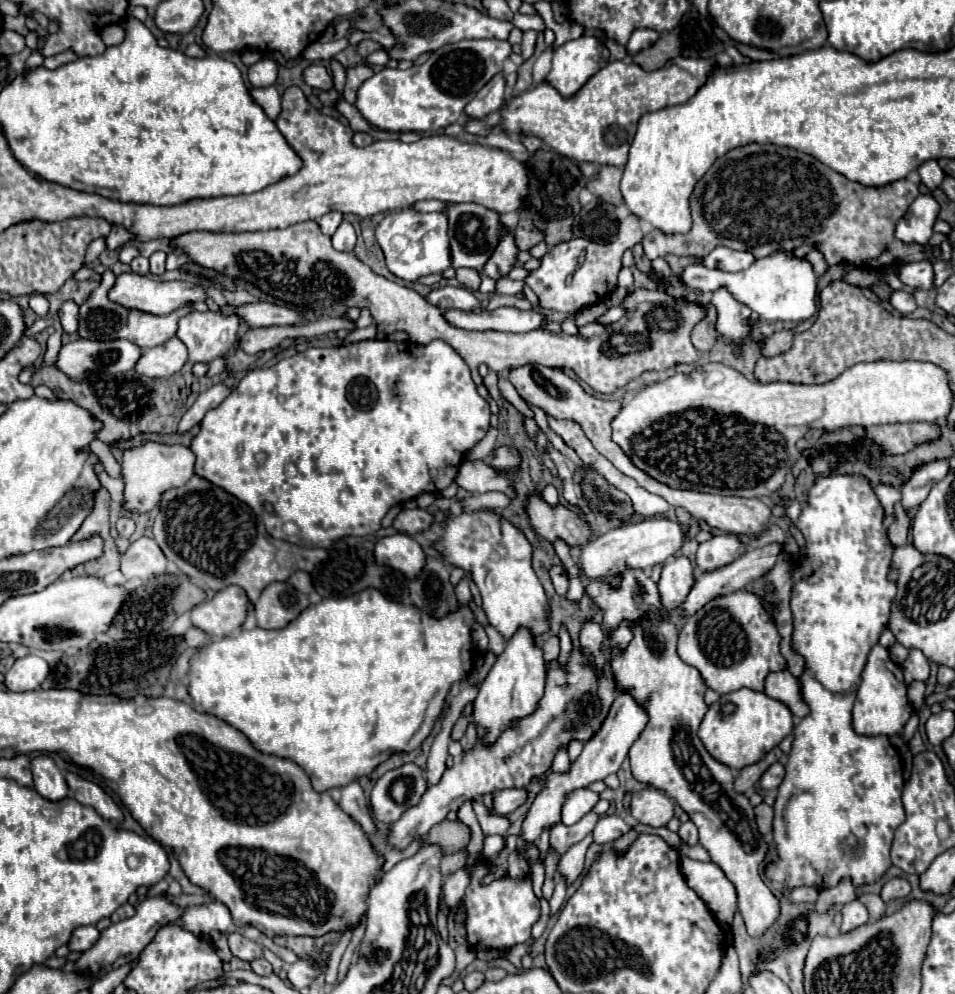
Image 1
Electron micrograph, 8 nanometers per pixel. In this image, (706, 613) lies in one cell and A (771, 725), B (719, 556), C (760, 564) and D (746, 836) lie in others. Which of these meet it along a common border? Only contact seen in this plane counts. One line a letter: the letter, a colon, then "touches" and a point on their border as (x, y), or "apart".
A: touches (743, 687)
B: apart
C: touches (713, 598)
D: touches (688, 663)

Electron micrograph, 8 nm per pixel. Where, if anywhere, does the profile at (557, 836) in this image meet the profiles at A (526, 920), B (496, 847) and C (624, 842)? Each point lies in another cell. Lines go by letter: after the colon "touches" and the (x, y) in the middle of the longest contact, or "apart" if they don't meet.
A: apart
B: apart
C: apart

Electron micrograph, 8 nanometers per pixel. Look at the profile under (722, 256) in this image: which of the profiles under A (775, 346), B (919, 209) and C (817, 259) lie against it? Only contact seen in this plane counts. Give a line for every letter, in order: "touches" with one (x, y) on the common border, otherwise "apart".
A: apart
B: apart
C: apart

